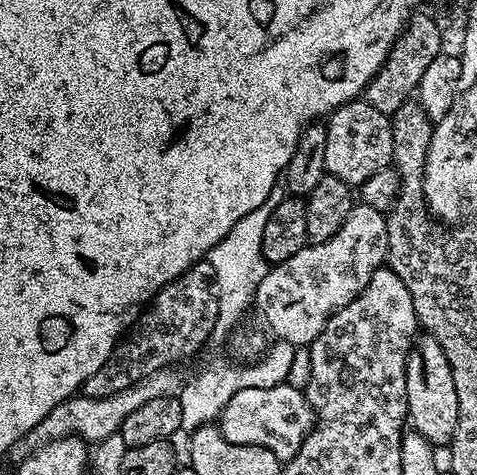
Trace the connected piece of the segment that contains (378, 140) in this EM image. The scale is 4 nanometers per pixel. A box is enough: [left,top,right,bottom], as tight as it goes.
[326,99,394,187]

